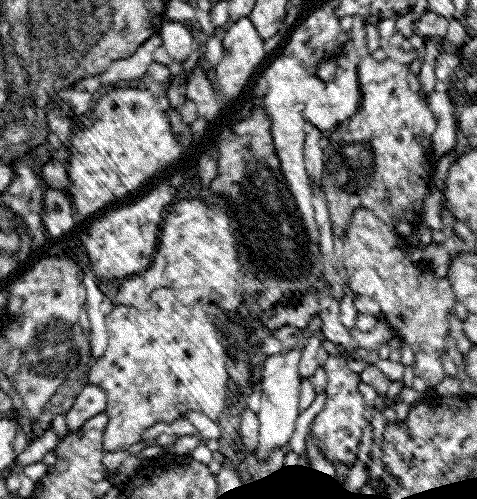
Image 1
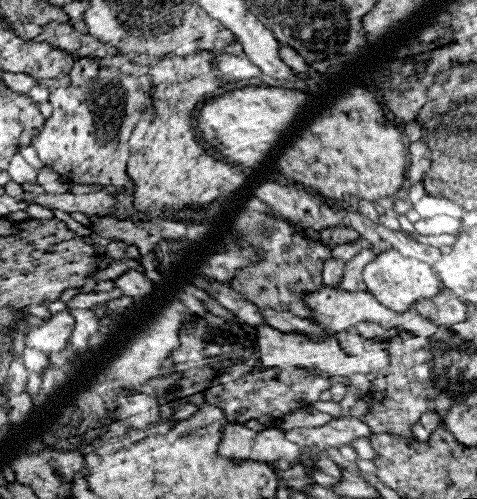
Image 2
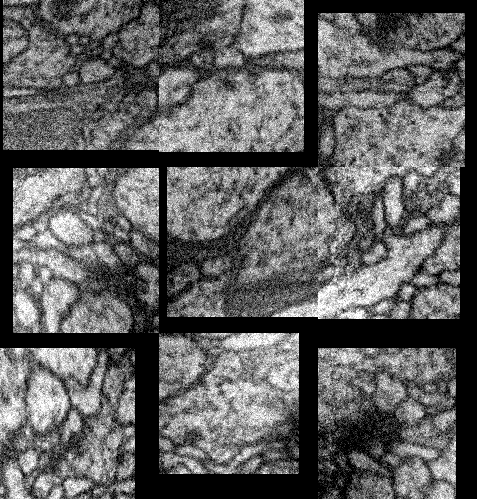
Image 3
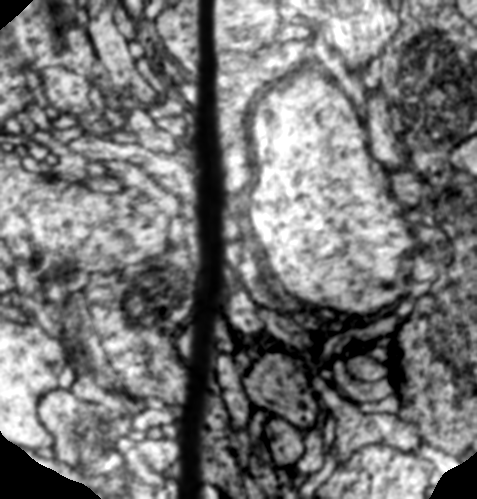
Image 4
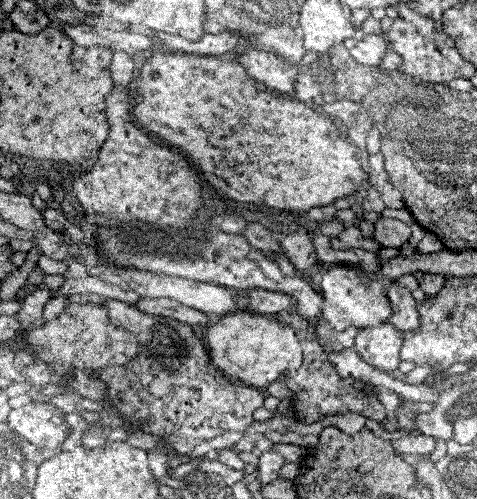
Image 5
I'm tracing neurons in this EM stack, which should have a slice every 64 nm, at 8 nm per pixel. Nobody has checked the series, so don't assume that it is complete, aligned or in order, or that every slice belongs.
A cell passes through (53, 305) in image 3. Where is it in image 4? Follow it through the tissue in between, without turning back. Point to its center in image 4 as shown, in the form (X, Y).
(312, 462)

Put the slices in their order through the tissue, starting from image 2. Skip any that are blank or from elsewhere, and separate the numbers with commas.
2, 4, 1, 5, 3

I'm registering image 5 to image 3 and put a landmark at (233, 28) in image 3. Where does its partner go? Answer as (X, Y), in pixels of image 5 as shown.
(214, 17)

